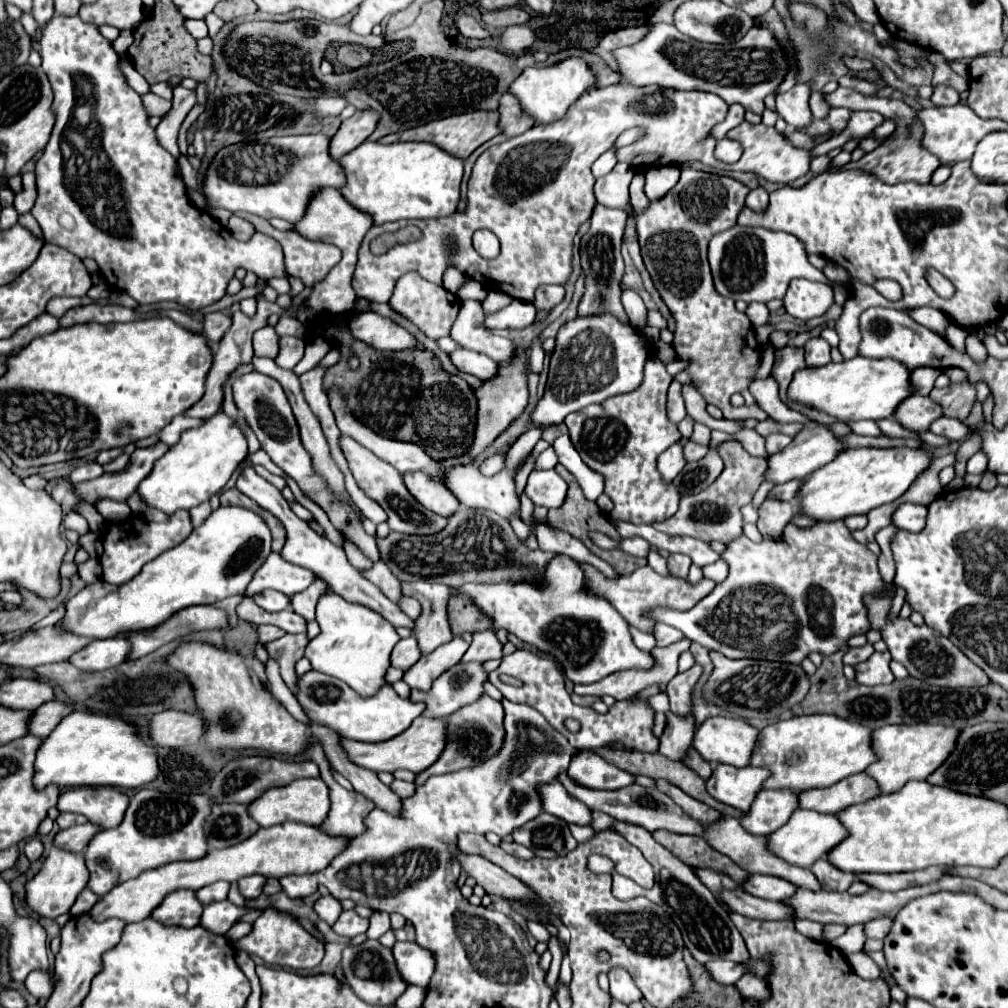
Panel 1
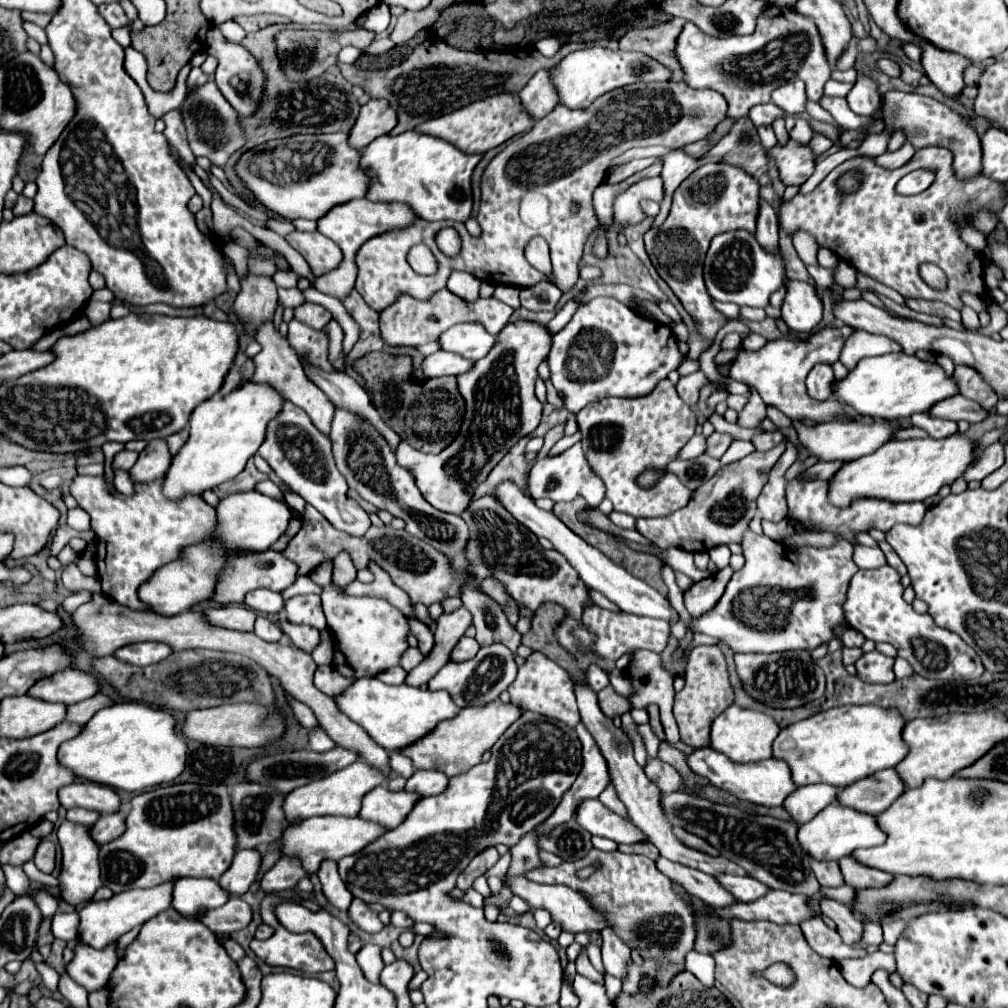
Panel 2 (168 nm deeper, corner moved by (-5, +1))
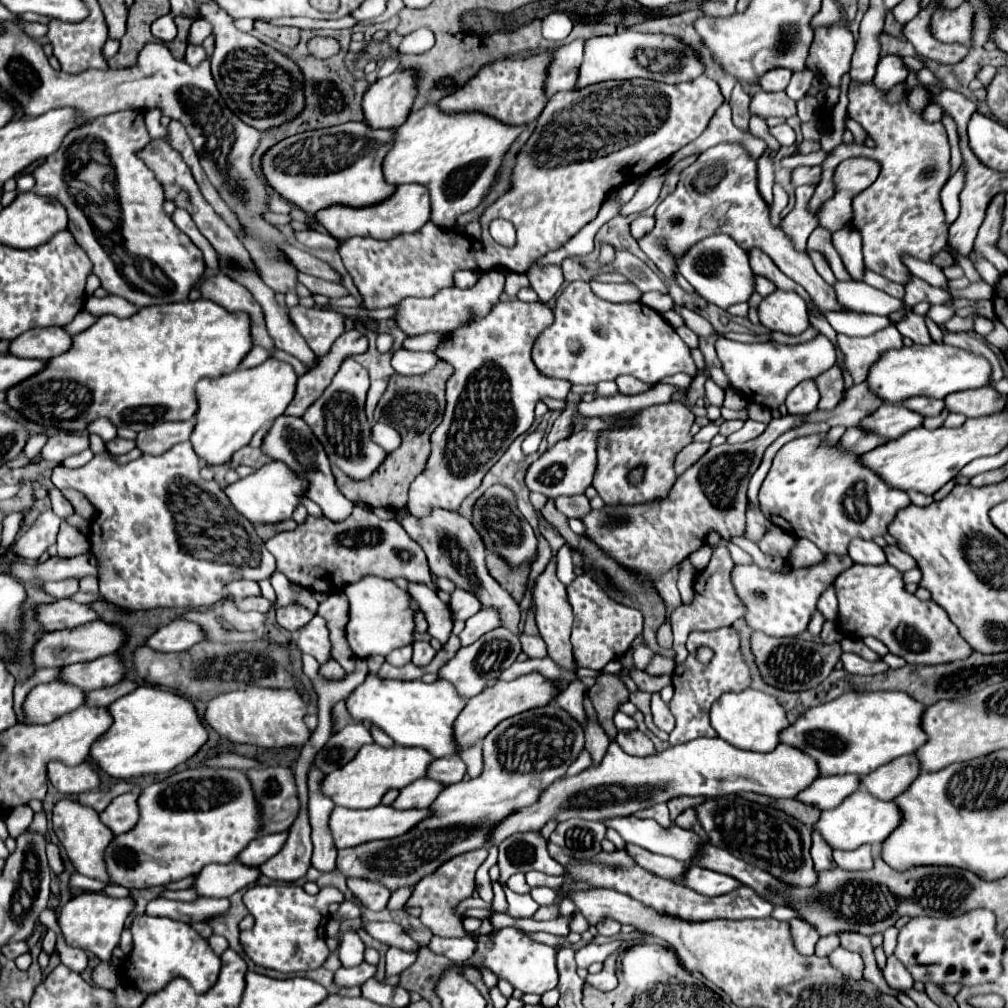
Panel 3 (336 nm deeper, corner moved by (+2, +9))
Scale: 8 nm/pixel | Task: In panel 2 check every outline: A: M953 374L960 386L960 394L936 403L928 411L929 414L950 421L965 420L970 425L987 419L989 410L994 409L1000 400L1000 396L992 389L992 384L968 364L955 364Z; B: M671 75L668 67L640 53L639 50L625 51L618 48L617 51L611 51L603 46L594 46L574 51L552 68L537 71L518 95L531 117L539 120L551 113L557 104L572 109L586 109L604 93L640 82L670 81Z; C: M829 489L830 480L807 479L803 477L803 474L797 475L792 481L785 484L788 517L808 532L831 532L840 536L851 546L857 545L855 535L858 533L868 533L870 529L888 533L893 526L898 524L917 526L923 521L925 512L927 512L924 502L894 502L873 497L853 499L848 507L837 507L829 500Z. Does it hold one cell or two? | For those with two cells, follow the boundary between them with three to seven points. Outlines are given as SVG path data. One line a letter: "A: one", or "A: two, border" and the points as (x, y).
A: two, border (960, 394), (975, 399), (988, 410)
B: two, border (550, 68), (549, 74), (560, 103)
C: one

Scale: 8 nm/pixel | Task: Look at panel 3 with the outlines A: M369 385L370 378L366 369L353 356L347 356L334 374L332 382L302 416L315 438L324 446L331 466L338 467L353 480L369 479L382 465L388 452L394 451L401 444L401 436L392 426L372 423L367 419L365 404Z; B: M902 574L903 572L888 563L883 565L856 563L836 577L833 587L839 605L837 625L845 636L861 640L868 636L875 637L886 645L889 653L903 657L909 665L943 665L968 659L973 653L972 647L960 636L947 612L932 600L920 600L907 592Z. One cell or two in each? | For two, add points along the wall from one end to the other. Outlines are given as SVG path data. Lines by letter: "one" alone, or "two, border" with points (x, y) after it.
A: two, border (373, 423), (372, 438), (387, 452)
B: one

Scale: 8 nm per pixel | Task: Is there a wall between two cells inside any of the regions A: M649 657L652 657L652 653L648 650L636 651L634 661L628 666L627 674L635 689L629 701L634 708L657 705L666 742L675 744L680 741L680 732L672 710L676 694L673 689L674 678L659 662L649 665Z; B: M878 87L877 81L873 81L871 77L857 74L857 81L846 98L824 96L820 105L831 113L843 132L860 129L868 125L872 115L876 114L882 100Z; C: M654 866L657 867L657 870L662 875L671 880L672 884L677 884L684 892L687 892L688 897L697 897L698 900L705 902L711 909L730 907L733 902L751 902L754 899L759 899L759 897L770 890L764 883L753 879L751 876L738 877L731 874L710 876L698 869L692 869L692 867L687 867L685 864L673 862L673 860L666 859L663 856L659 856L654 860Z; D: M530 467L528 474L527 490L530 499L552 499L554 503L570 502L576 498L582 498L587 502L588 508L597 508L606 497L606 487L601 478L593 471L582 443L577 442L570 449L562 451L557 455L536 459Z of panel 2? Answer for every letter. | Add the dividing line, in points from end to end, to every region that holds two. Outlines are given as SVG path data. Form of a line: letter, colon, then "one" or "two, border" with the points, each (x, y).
A: one
B: two, border (846, 98), (848, 106), (857, 115), (863, 115), (869, 119)
C: two, border (714, 876), (713, 878), (716, 882), (736, 901)
D: one

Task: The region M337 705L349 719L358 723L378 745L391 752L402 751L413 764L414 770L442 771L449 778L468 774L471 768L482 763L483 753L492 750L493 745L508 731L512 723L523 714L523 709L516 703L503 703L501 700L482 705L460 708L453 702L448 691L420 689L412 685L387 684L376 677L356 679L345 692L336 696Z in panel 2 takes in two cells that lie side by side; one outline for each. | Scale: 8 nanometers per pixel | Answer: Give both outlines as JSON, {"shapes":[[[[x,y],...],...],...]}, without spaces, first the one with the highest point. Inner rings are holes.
{"shapes":[[[[376,677],[356,679],[345,692],[336,696],[336,702],[341,712],[363,727],[388,752],[413,745],[434,731],[438,723],[456,718],[460,713],[460,707],[448,691],[420,689],[405,683],[387,684]]],[[[501,700],[491,701],[482,705],[460,708],[456,718],[438,723],[434,731],[419,739],[413,745],[402,749],[409,758],[414,770],[442,771],[449,778],[468,774],[471,768],[482,763],[483,753],[492,750],[493,745],[508,731],[512,723],[523,714],[523,709],[516,703],[503,703]]]]}

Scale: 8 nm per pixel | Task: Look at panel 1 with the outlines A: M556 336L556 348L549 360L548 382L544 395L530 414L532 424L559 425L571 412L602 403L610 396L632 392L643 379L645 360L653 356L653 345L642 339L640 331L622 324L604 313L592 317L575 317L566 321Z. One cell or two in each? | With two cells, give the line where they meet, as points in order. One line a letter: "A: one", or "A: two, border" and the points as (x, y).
A: one

